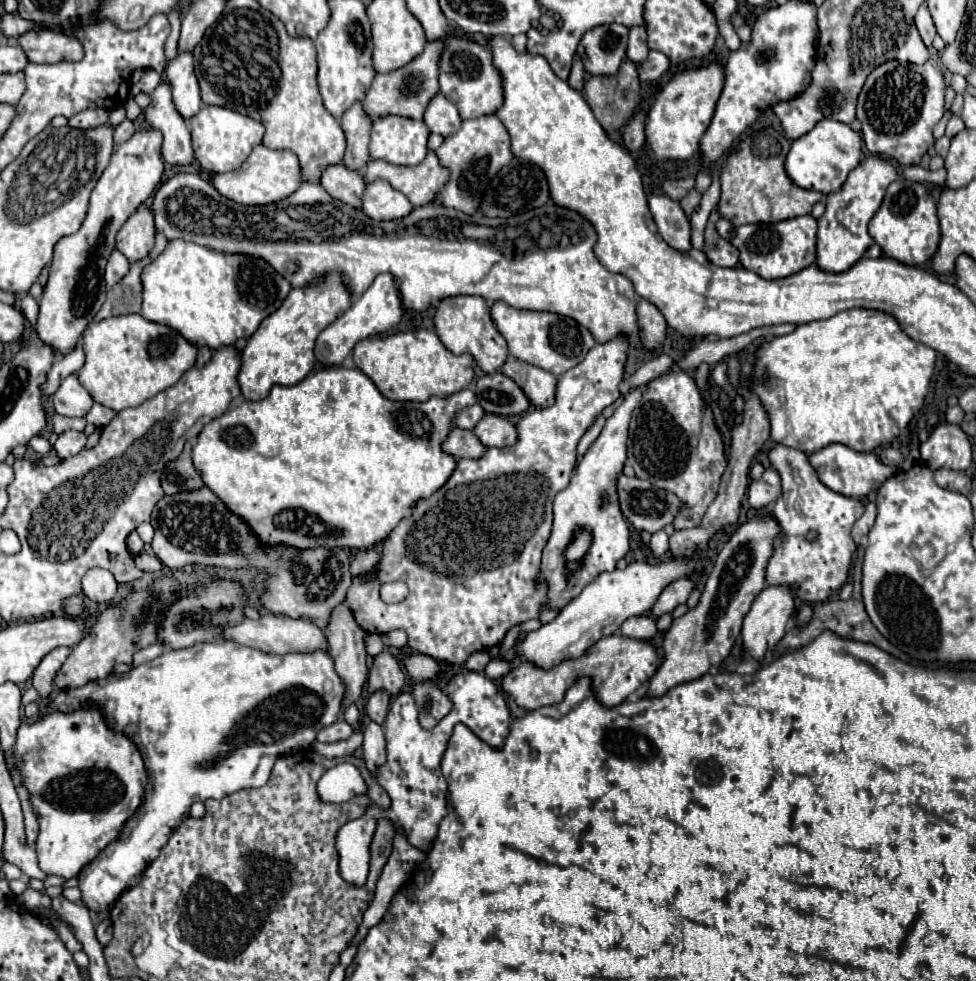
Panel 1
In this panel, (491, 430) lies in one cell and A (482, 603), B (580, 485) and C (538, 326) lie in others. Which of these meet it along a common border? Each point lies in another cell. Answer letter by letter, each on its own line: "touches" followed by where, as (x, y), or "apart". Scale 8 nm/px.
A: touches (506, 446)
B: apart
C: apart

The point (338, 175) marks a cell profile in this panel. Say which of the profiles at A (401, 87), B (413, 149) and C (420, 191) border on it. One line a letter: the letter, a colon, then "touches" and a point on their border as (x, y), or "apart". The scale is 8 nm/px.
A: apart
B: apart
C: touches (363, 177)

